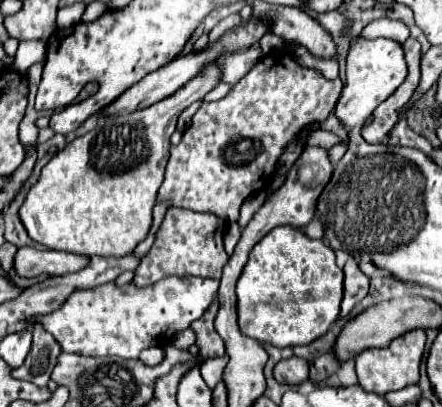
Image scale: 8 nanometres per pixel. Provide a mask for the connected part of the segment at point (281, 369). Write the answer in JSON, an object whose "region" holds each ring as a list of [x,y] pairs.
{"region":[[[288,358],[288,360],[280,360],[274,366],[274,378],[280,384],[302,384],[304,380],[308,380],[308,362],[304,358]]]}

